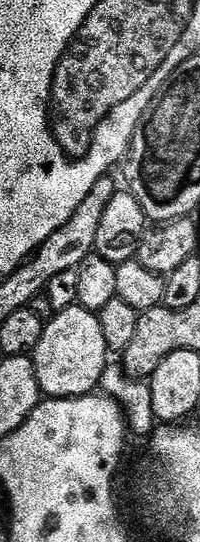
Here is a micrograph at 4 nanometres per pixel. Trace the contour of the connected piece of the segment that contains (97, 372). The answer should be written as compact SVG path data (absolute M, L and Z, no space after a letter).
M80 305L57 311L55 318L43 325L40 344L36 344L32 357L36 380L46 398L79 398L95 393L106 374L108 359L97 313Z

